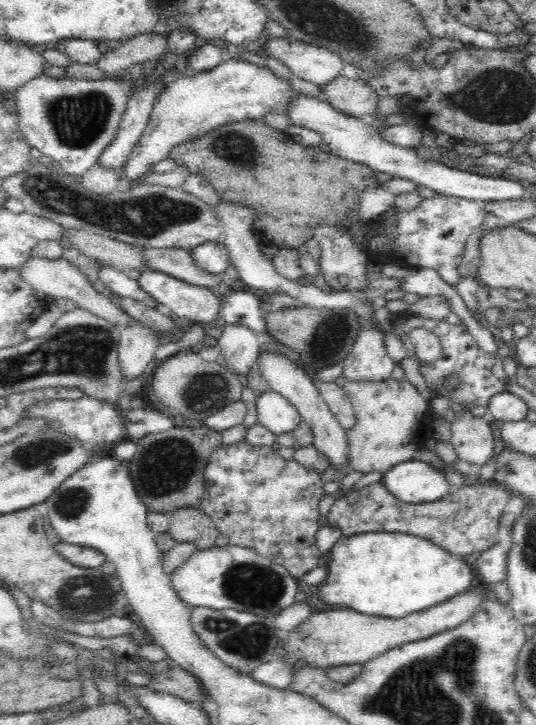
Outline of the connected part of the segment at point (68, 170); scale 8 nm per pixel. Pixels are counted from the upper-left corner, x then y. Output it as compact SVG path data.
M34 76L14 91L14 103L18 116L18 131L31 148L37 148L42 155L52 160L51 164L70 176L82 177L92 166L104 147L114 138L126 113L129 98L126 85L112 77L102 80L70 79L65 76Z

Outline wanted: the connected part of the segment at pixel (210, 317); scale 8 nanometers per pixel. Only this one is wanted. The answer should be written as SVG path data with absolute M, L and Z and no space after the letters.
M142 271L138 284L155 302L170 308L176 316L208 327L219 318L219 300L210 287L178 280L165 272Z

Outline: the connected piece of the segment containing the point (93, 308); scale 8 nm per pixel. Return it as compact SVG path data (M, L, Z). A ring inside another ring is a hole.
M30 255L18 269L20 278L26 281L34 290L39 291L44 297L70 298L70 300L74 300L78 308L89 310L92 314L116 324L119 328L127 325L130 320L128 313L114 306L109 298L98 294L88 282L88 279L63 256L45 259Z

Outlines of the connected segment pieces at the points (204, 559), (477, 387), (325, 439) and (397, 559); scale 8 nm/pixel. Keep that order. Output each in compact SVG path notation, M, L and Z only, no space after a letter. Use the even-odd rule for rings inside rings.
M230 544L224 548L198 549L170 574L170 578L172 589L189 610L199 607L214 610L230 608L258 611L258 615L268 618L295 604L295 594L302 587L301 581L297 581L281 565L272 563L253 549Z
M405 313L398 315L392 325L394 326L393 334L403 342L407 350L407 357L412 360L416 360L415 346L409 336L413 329L424 328L430 330L440 340L443 356L430 364L427 369L421 369L420 374L424 376L433 397L448 397L448 407L455 416L466 414L474 406L486 406L492 395L505 390L505 382L494 377L492 373L496 354L482 350L464 325L448 325L443 319L428 320ZM448 375L458 375L462 379L462 386L458 390L446 390L441 387L442 379Z
M264 352L258 358L259 370L271 384L274 391L280 393L284 398L291 402L299 412L301 420L306 423L311 429L311 445L327 458L329 466L332 468L349 468L348 458L348 435L346 429L340 426L340 423L335 419L329 406L324 402L322 395L318 392L316 385L310 381L308 373L299 363L290 363L288 359L281 355Z
M364 532L341 537L327 554L324 567L328 574L316 586L316 596L322 604L345 606L360 614L391 619L404 618L410 613L424 611L450 600L471 587L474 580L474 567L465 564L462 558L450 555L428 540L398 532Z

